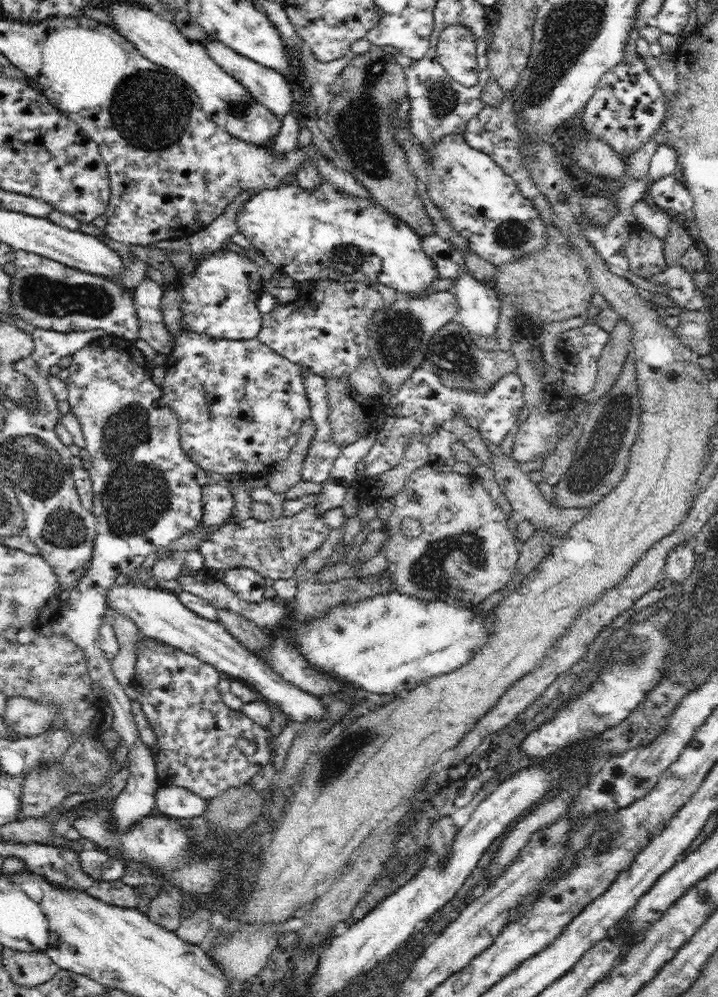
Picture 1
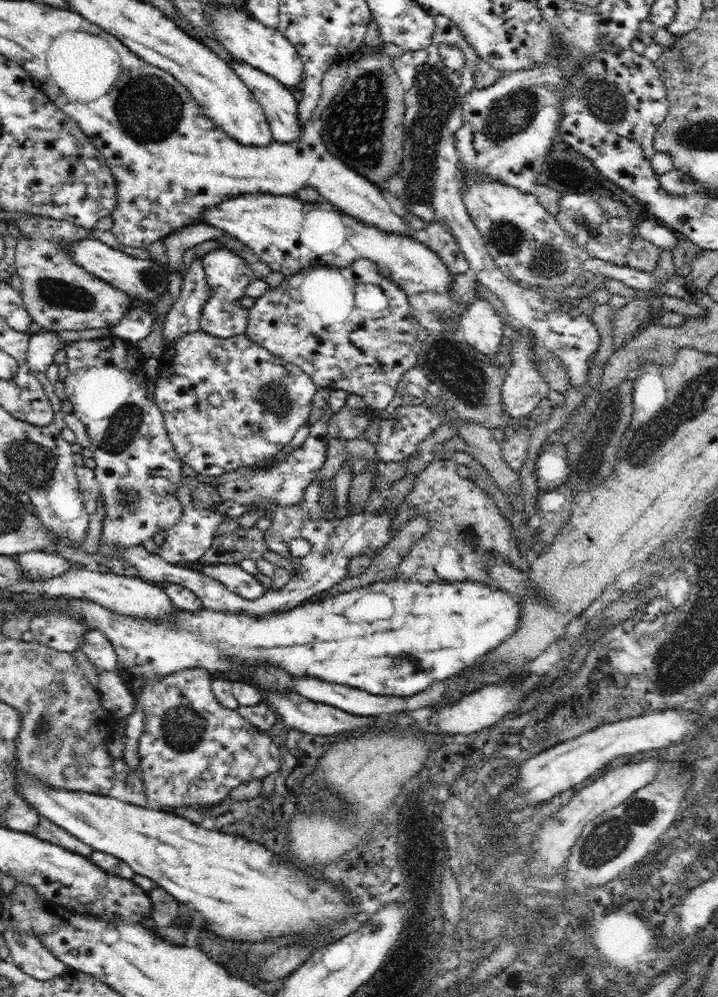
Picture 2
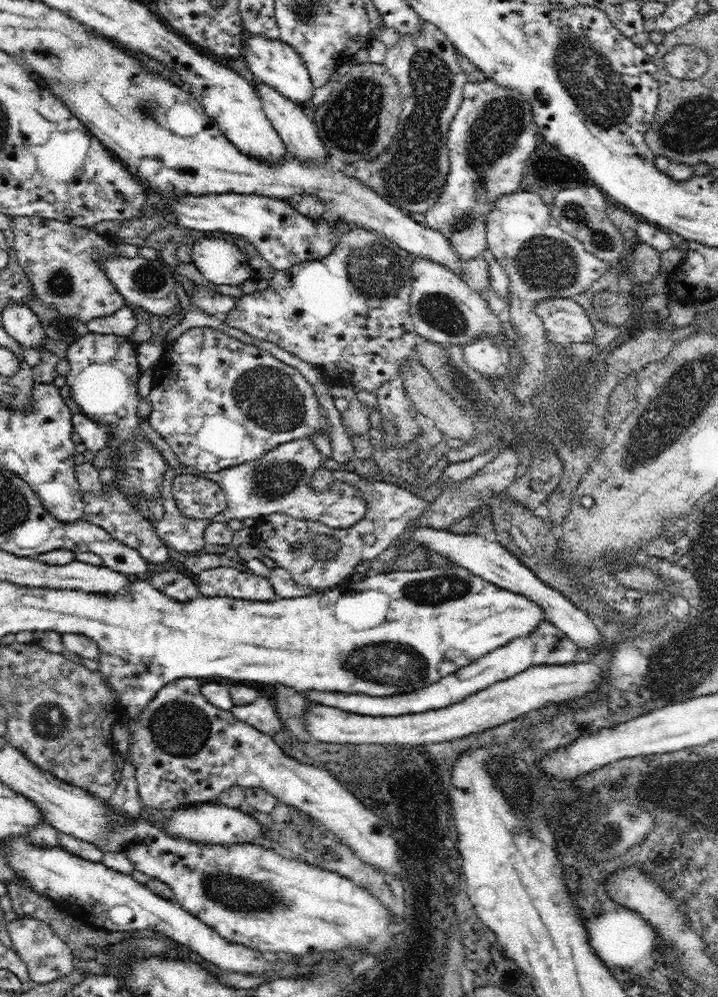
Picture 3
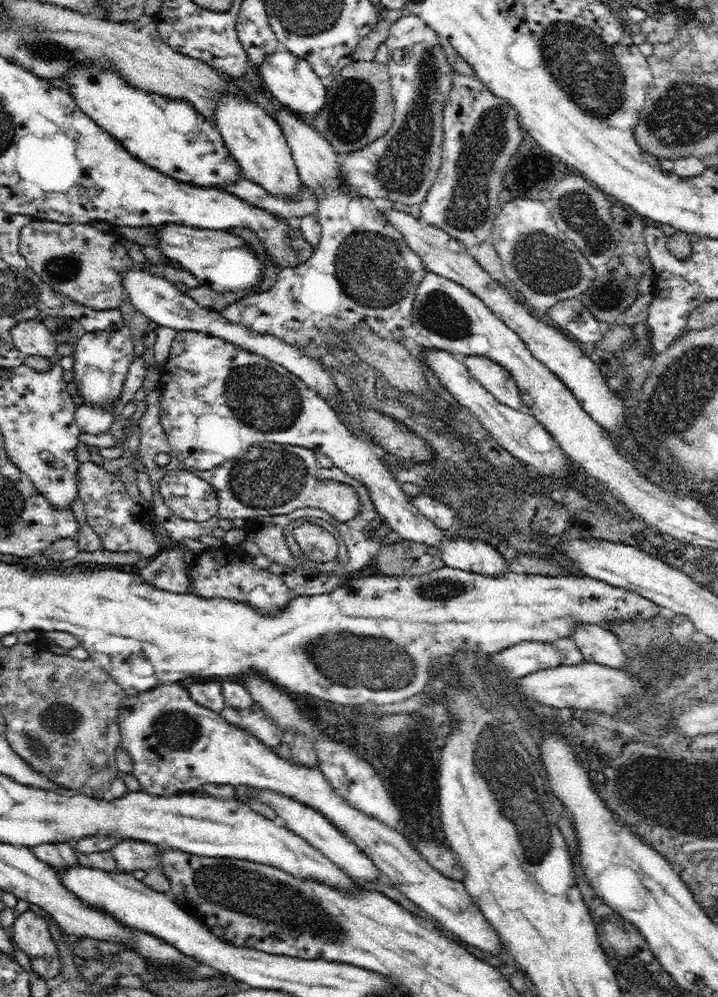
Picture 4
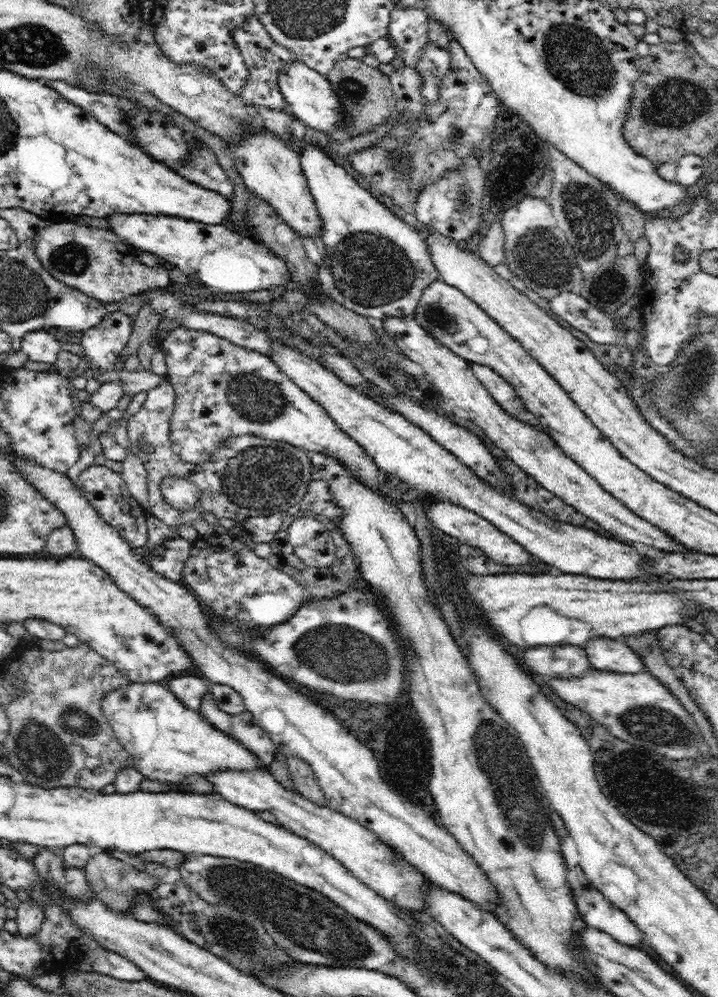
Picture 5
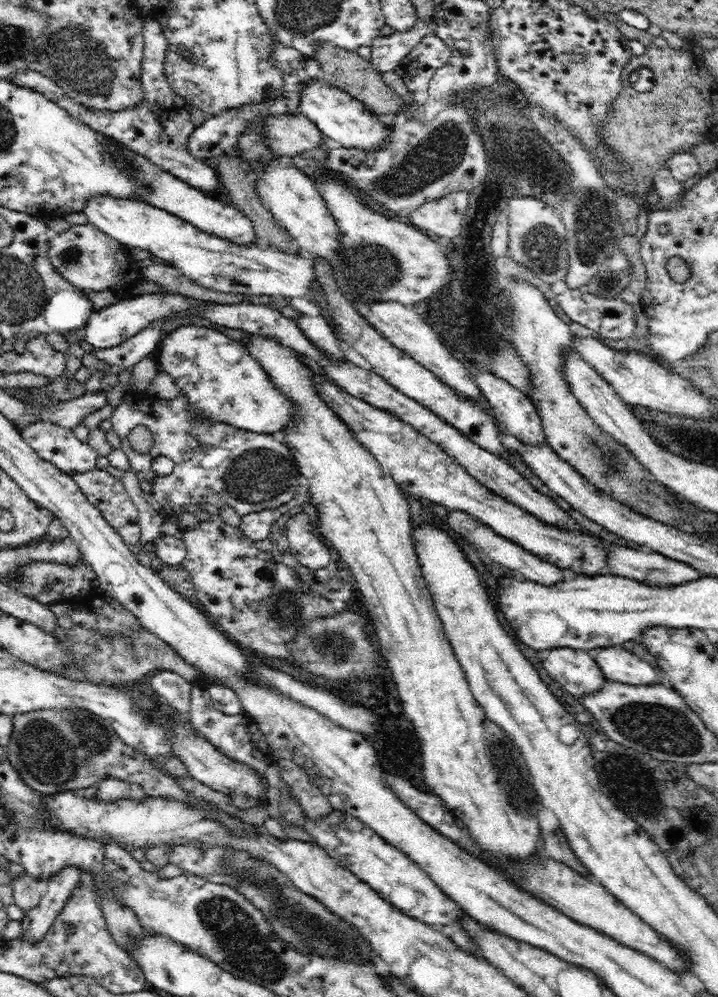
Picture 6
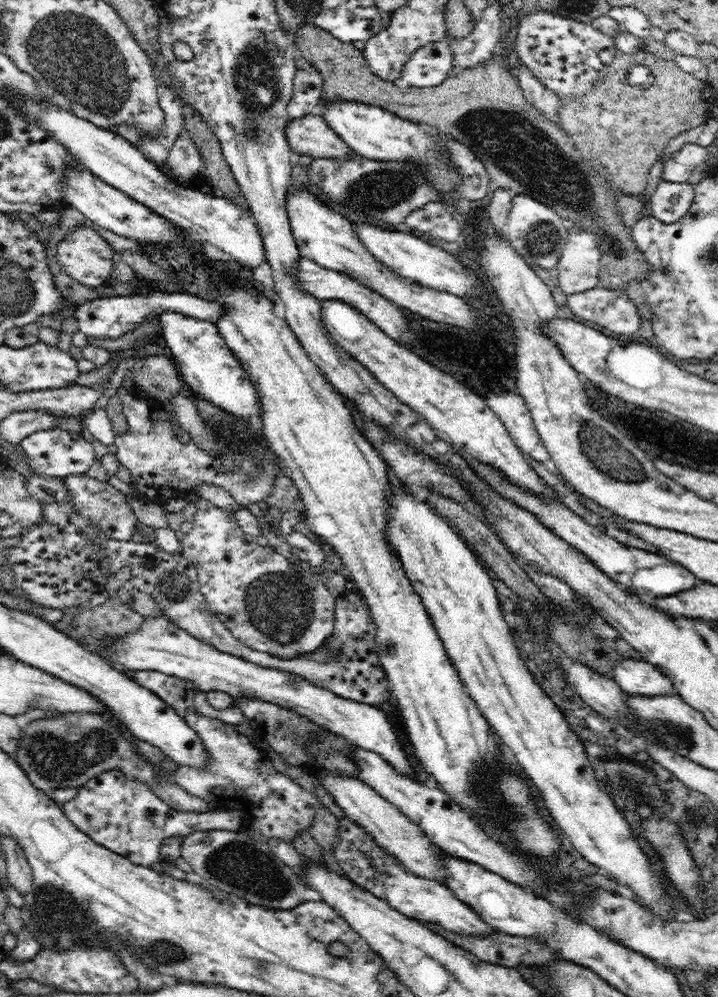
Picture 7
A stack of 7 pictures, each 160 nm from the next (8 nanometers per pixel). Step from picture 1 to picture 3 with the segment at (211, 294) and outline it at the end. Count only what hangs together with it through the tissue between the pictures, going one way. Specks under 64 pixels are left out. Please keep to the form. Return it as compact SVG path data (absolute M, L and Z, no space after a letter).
M203 237L191 248L191 261L212 284L242 285L254 277L249 257L234 242Z

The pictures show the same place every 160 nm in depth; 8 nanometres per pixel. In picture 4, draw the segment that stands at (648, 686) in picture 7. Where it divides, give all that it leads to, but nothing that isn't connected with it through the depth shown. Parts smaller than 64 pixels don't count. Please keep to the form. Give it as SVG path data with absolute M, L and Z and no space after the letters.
M580 623L573 628L573 639L588 662L620 668L626 664L626 652L618 637L599 624Z

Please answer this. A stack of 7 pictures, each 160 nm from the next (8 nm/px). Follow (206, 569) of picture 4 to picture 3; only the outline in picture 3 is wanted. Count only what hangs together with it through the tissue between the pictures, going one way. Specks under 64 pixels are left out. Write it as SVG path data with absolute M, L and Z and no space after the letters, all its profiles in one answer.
M218 566L201 571L195 577L200 596L232 597L253 601L273 601L278 598L269 577L248 573L230 566Z

